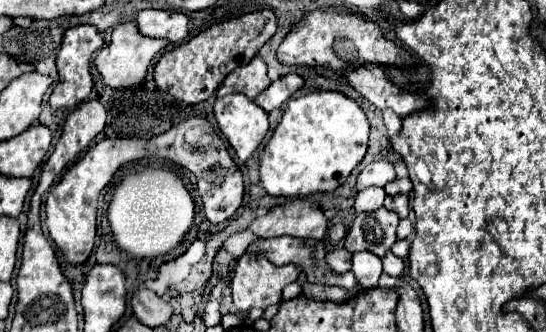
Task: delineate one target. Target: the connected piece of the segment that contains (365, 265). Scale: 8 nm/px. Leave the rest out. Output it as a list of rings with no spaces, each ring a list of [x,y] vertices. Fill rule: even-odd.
[[[353,253],[351,257],[351,271],[355,273],[359,285],[363,289],[371,289],[377,287],[377,281],[381,277],[381,259],[377,259],[377,255],[373,253]]]

